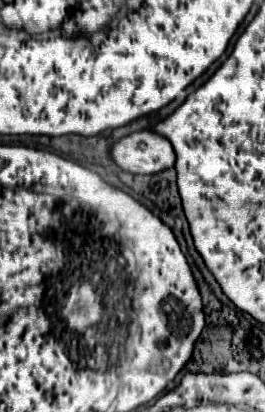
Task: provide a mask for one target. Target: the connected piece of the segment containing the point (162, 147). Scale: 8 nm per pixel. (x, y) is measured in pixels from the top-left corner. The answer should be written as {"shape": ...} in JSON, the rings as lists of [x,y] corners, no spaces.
{"shape":[[[148,130],[128,134],[108,150],[110,160],[130,174],[156,174],[174,166],[172,144]]]}

